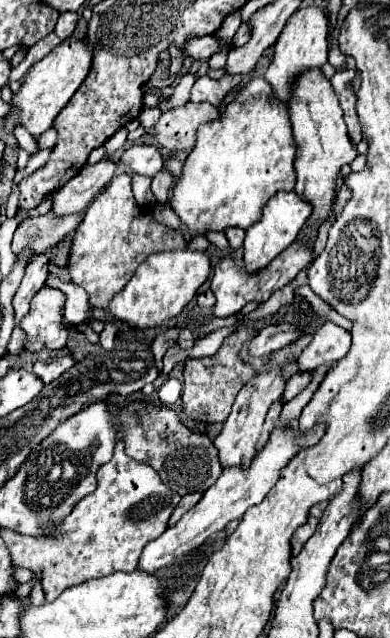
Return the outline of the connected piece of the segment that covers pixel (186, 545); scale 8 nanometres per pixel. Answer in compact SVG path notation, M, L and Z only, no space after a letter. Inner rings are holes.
M289 421L287 425L279 423L275 425L275 431L271 431L271 439L267 441L267 447L263 447L263 451L259 451L259 455L255 455L255 459L251 461L249 467L225 467L221 477L215 481L213 487L209 487L209 491L203 495L203 499L191 509L187 511L179 523L175 523L173 527L169 527L161 537L157 537L155 541L147 543L147 547L141 553L139 559L139 569L145 573L155 573L157 569L173 563L173 557L185 555L191 549L199 547L205 543L207 537L211 537L213 533L219 533L225 529L225 525L233 519L241 519L243 513L261 503L265 499L265 495L273 489L273 485L279 479L281 469L303 449L313 447L319 437L325 435L325 423L317 423L315 427L311 427L309 431L301 431L299 429L299 421Z

